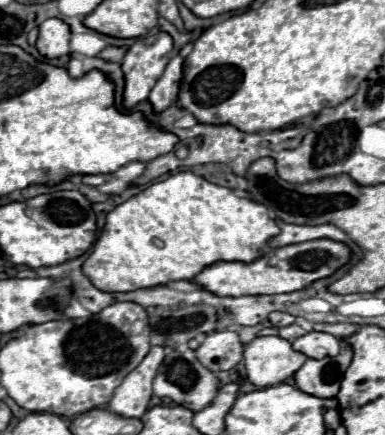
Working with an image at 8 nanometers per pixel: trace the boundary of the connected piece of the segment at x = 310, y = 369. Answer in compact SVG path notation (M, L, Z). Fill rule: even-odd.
M343 341L341 353L337 357L325 357L325 359L307 359L305 365L295 373L297 387L307 393L315 395L319 399L331 399L339 391L339 383L351 365L351 347Z

